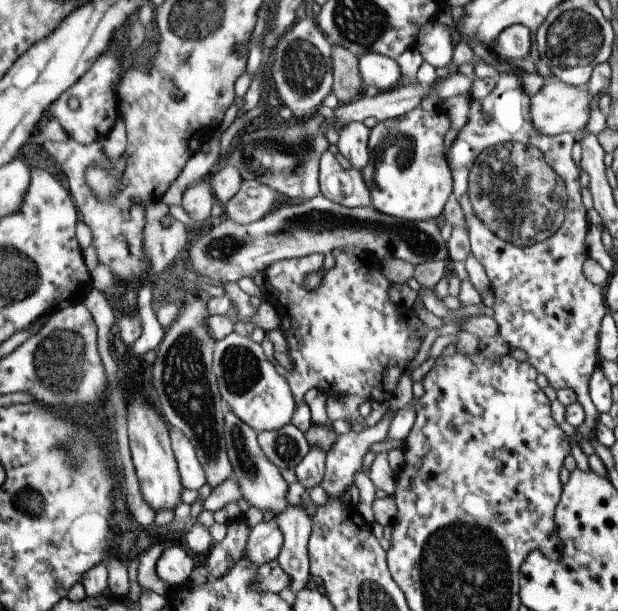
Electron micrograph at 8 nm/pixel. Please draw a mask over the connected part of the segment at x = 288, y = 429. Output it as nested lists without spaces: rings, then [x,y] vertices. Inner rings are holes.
[[[290,422],[275,430],[256,433],[256,441],[267,460],[280,472],[294,466],[309,452],[303,432]]]

